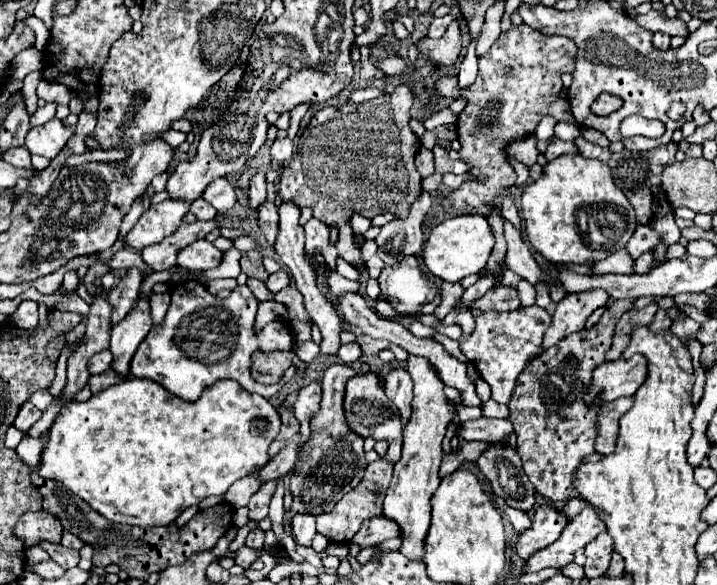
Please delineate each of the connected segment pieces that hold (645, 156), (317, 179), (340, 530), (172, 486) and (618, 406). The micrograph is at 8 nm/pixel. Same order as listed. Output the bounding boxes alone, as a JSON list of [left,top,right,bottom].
[[576,136,678,224],[278,84,422,272],[316,458,394,544],[38,378,282,526],[596,396,634,454]]

